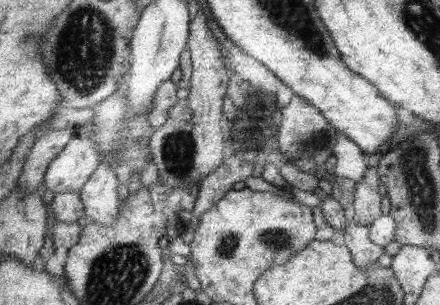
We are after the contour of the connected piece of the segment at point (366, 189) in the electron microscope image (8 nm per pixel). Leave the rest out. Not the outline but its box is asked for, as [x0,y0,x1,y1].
[352,166,382,227]

